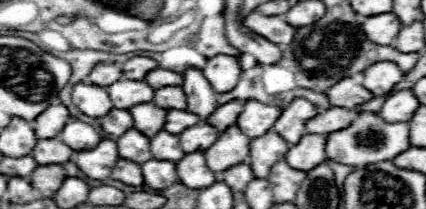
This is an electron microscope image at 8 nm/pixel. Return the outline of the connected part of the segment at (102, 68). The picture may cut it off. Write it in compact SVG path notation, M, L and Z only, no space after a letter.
M98 63L92 73L86 77L88 83L92 85L100 85L100 87L108 87L114 81L118 81L122 77L122 71L118 69L118 65L114 63Z

